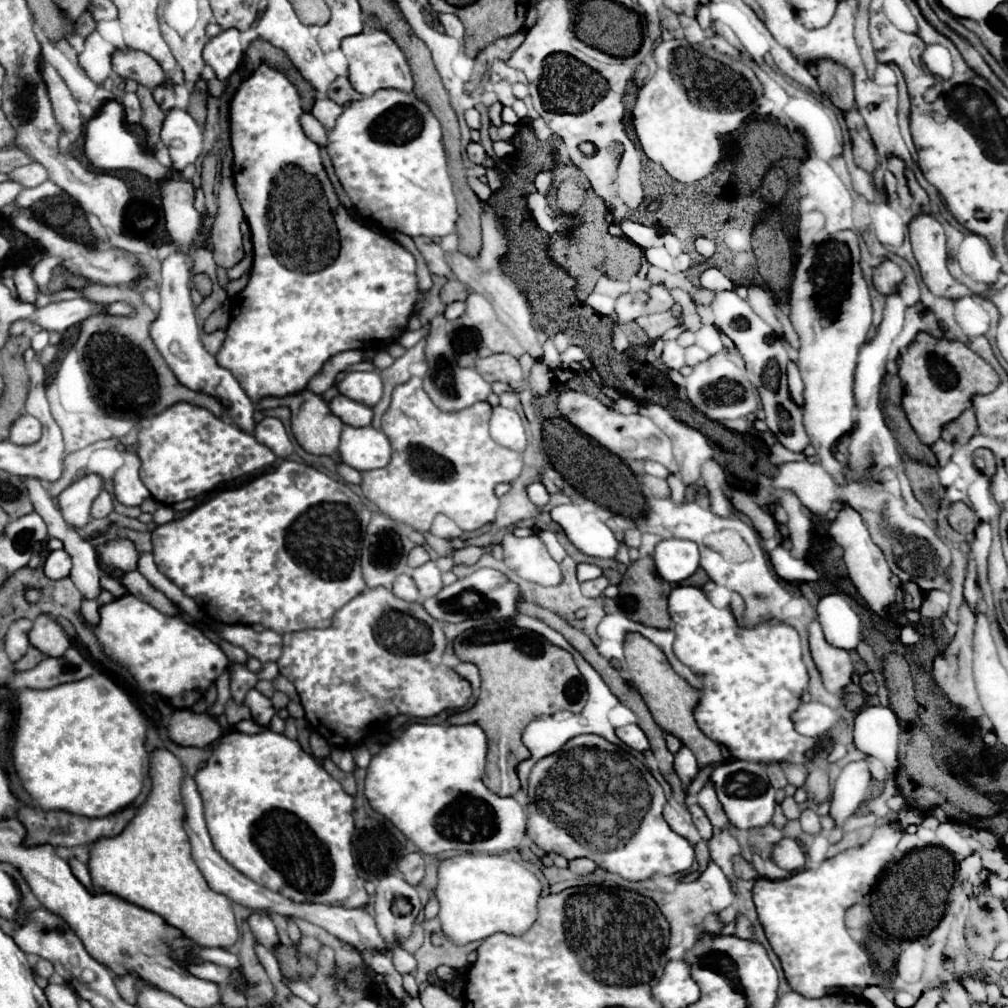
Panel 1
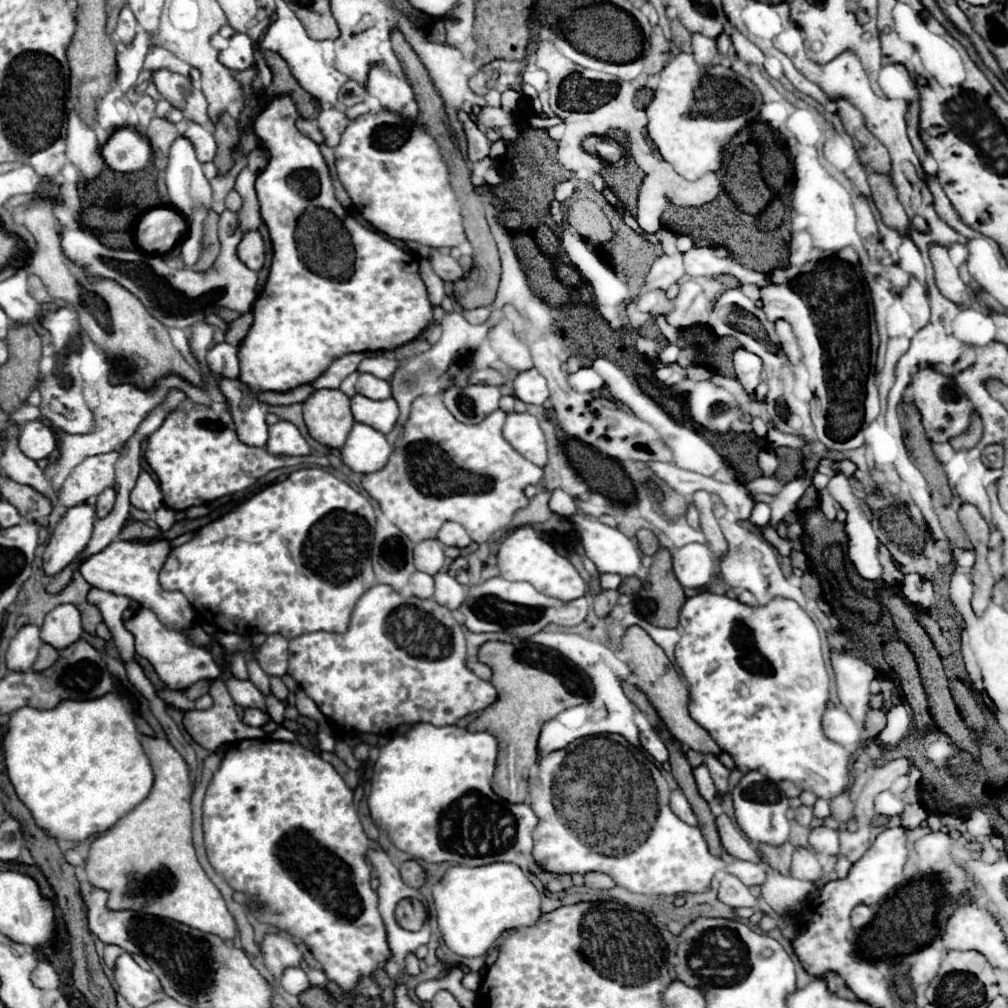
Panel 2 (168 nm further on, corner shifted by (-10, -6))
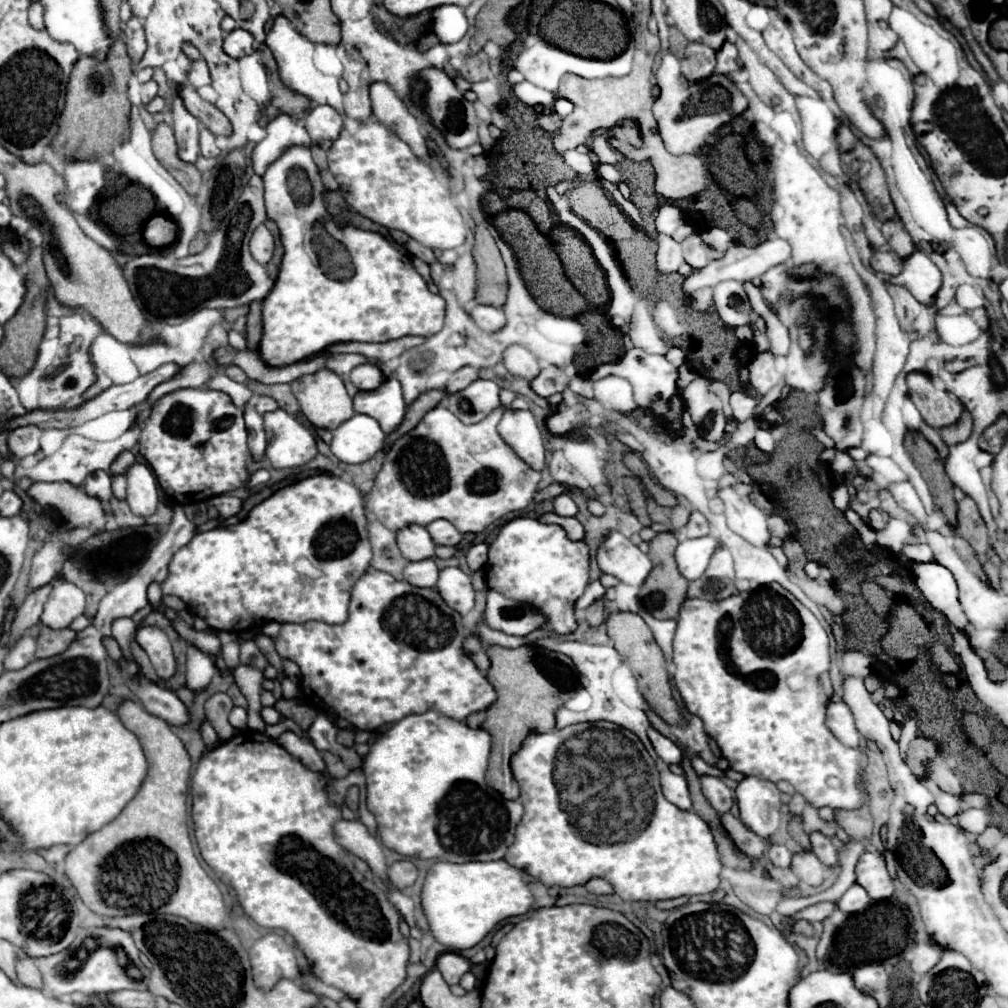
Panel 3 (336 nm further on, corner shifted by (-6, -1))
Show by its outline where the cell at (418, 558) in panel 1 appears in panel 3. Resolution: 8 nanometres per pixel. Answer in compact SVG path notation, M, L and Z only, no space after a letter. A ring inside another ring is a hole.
M407 526L405 530L399 530L397 544L401 546L401 554L411 562L435 558L435 542L423 526Z

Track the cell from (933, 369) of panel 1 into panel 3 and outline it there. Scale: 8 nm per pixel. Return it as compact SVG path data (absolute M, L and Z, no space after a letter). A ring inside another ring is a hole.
M909 372L907 374L907 386L909 396L917 410L921 412L921 418L931 428L945 428L959 420L963 412L963 404L957 396L951 392L941 392L933 386L931 378L923 372Z

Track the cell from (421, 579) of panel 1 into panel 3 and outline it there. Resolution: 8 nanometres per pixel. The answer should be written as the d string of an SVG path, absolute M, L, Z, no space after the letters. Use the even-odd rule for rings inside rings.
M443 568L439 572L439 582L437 582L437 592L441 598L453 606L461 616L465 616L473 604L475 604L475 590L471 586L471 576L467 576L459 568Z

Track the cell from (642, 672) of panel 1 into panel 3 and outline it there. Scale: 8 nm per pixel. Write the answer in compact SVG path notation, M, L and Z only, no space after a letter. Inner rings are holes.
M615 612L607 618L607 634L609 634L615 650L629 662L629 666L639 682L639 692L647 700L649 708L653 712L657 712L667 724L683 726L685 714L671 694L673 692L673 678L667 672L665 656L663 656L661 648L657 646L657 642L653 640L653 634L651 634L649 626L643 622L643 618L637 614L631 614L631 612Z

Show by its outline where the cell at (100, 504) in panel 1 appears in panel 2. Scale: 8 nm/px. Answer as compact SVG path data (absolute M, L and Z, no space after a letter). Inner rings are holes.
M107 487L105 491L101 491L101 495L97 495L97 503L95 503L97 517L105 517L113 509L113 503L115 503L115 489Z

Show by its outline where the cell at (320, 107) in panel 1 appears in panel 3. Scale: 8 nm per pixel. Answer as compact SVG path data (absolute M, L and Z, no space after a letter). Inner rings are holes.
M315 106L305 118L305 128L313 138L313 144L329 150L329 146L343 128L343 118L331 106Z

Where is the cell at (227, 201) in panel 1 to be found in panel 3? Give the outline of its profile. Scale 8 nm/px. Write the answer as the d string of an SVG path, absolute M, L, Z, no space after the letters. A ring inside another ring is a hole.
M261 224L251 240L249 240L249 250L253 254L253 258L259 262L259 264L267 264L271 260L271 254L273 254L273 236L271 232Z

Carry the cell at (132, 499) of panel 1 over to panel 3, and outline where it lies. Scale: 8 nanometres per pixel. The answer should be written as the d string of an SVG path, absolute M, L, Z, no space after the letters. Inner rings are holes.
M133 464L127 474L127 504L137 516L151 516L159 504L157 480L149 466Z

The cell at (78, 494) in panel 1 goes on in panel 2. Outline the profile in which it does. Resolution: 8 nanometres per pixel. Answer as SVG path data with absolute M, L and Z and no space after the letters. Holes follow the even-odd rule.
M75 505L67 509L57 527L51 533L51 539L43 553L43 571L53 577L63 571L77 555L85 549L91 539L95 523L95 507L93 505Z

